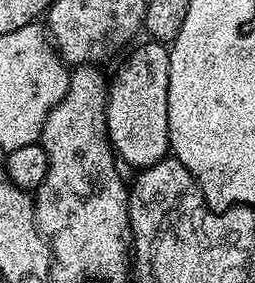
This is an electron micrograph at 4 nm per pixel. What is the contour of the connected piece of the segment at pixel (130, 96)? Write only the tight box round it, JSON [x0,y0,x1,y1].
[106,40,170,170]

